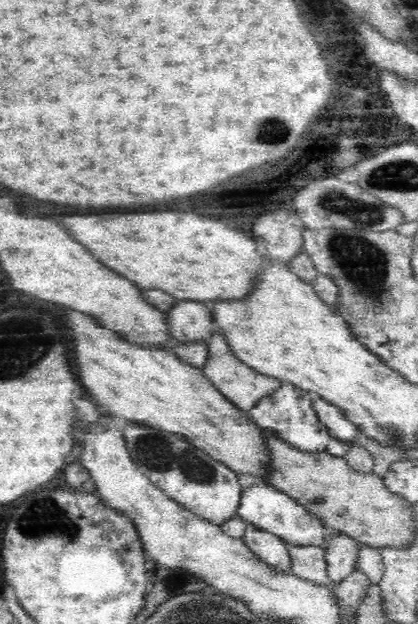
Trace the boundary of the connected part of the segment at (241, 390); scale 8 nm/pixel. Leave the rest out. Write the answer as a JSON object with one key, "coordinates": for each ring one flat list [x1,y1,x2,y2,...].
{"coordinates":[[217,332,206,341,206,345,208,361,202,369,204,375,219,392,226,396,229,402,232,402,241,411,248,413,257,406,262,398,275,394,276,390,281,388,281,382,278,379,260,374,242,362,229,347,229,342,224,335]]}

